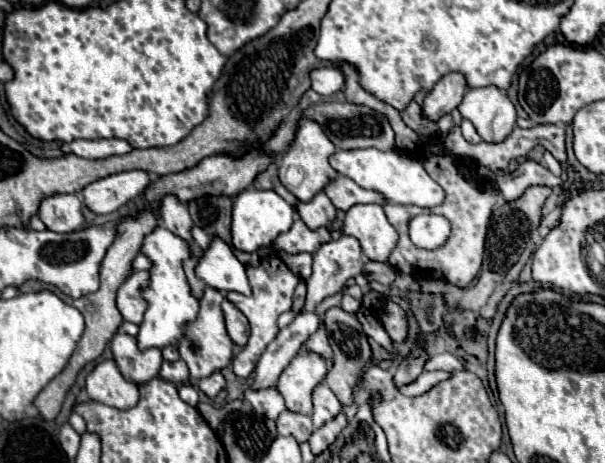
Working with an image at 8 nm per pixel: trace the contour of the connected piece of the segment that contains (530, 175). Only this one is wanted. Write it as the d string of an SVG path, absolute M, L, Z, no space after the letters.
M526 158L524 162L520 162L520 166L510 172L510 174L504 174L504 176L498 176L496 180L504 200L516 200L522 196L522 192L528 188L528 186L534 186L534 184L544 184L544 186L550 186L550 188L556 188L556 186L562 186L562 180L558 176L554 176L546 166L542 166L540 162L536 160L530 160Z

